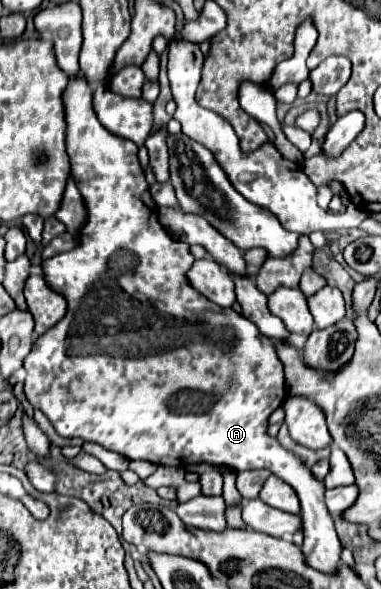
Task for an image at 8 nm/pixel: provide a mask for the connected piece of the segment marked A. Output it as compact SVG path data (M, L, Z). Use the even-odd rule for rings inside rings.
M80 77L70 81L66 91L64 91L64 107L66 107L66 123L68 123L68 133L66 133L66 147L68 147L68 155L70 155L70 163L72 163L72 173L74 173L74 179L76 179L76 185L80 189L80 195L84 199L84 205L86 205L86 223L80 231L80 243L68 251L68 253L58 253L50 259L44 259L42 261L42 269L44 269L44 281L48 287L52 287L56 293L60 293L66 301L68 301L68 311L66 311L66 317L62 317L52 329L48 329L44 335L40 335L36 341L34 341L34 347L28 355L28 383L24 383L24 391L26 391L26 397L28 401L38 407L52 423L52 427L58 431L58 435L62 437L80 437L84 441L92 441L92 443L98 443L110 451L116 451L128 459L144 459L144 461L150 461L154 465L174 465L174 467L180 467L180 465L192 465L192 463L178 463L180 459L202 459L202 463L210 463L210 465L220 465L220 467L230 467L234 471L250 471L250 469L270 469L276 477L284 479L288 485L292 485L292 489L296 491L298 499L300 499L300 505L302 505L302 525L304 525L304 545L302 545L302 551L308 559L308 563L314 567L314 569L320 569L320 571L336 571L336 567L340 565L340 551L342 551L342 545L338 541L338 535L336 535L336 529L334 529L334 521L332 521L332 515L330 511L326 509L326 501L324 501L324 493L326 493L326 487L320 479L316 479L310 471L310 467L304 465L304 461L294 455L292 451L284 449L276 437L268 435L268 419L270 415L284 403L286 399L286 381L284 381L284 371L282 371L282 363L278 361L278 355L276 355L276 349L272 345L270 339L266 339L258 327L248 321L244 315L236 313L232 307L228 307L228 321L222 321L220 325L220 317L226 315L224 309L220 307L220 311L212 311L212 309L206 309L206 307L216 307L214 303L206 303L206 297L204 299L198 299L198 307L194 307L194 311L190 311L190 315L186 315L186 297L202 297L198 291L194 291L190 287L190 283L186 283L186 271L192 267L194 263L194 257L190 253L190 245L184 243L184 241L176 241L160 223L158 223L158 207L154 203L154 199L150 197L150 191L148 191L148 183L146 183L146 177L144 177L144 169L140 167L140 161L138 161L138 147L130 141L130 139L122 139L118 135L112 135L110 131L106 131L100 123L98 123L98 117L92 109L92 87L82 81ZM138 299L146 299L146 303L154 303L154 307L158 307L160 313L166 313L166 315L156 315L154 307L138 301ZM76 341L80 343L78 349L82 349L86 355L74 355L76 351Z

